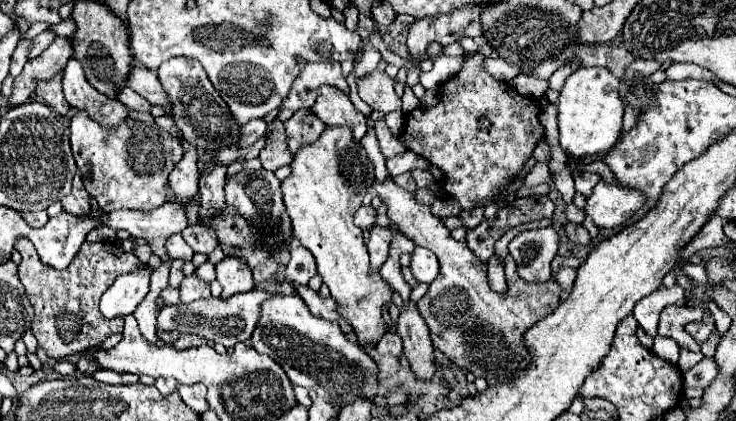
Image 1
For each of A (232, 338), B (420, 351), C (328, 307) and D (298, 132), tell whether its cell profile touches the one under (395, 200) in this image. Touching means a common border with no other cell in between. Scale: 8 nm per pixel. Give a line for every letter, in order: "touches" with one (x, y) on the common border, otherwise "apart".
A: apart
B: touches (426, 325)
C: apart
D: apart

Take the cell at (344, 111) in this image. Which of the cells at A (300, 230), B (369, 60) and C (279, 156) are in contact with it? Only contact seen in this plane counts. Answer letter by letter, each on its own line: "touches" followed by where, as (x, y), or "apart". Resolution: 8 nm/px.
A: touches (350, 127)
B: apart
C: apart

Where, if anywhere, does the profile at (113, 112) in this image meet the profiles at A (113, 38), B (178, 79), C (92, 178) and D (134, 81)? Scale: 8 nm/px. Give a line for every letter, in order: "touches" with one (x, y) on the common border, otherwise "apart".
A: touches (89, 82)
B: apart
C: touches (98, 120)
D: apart

